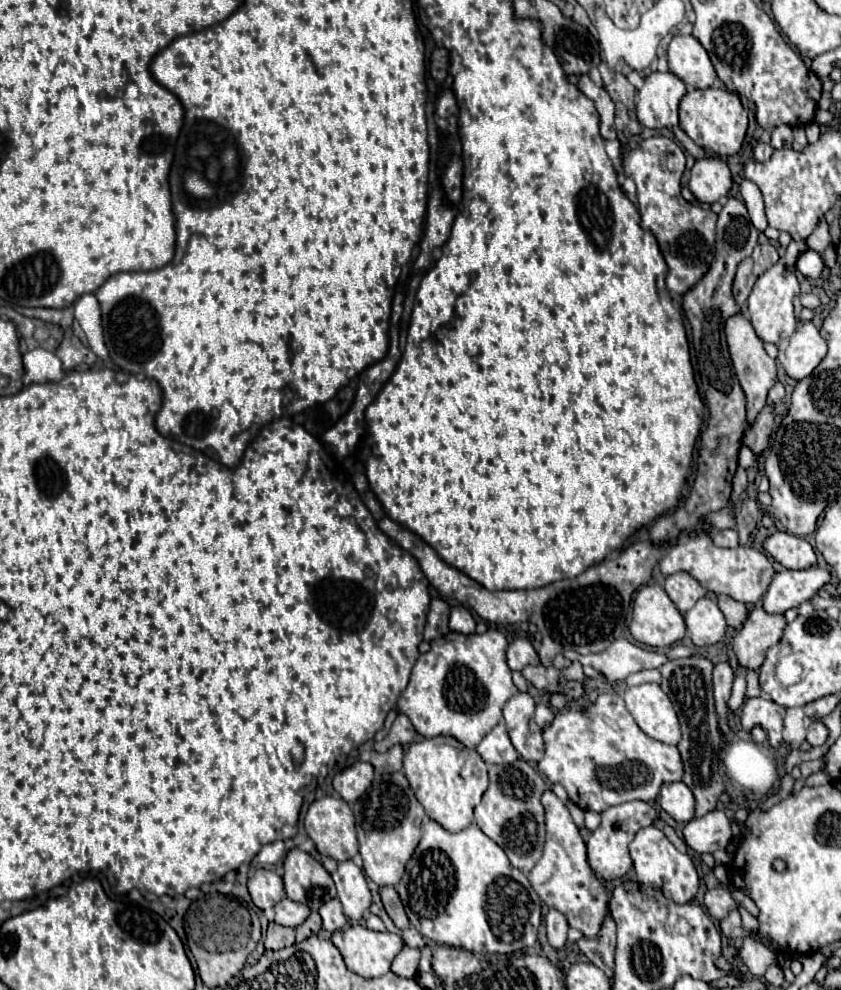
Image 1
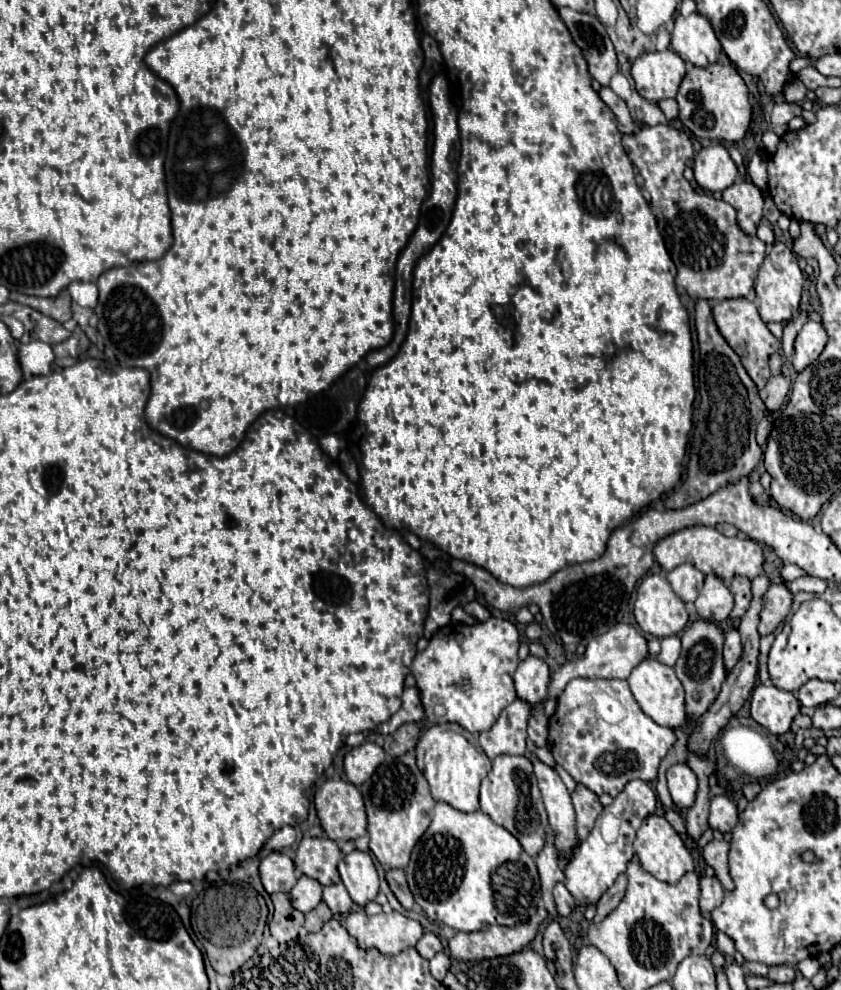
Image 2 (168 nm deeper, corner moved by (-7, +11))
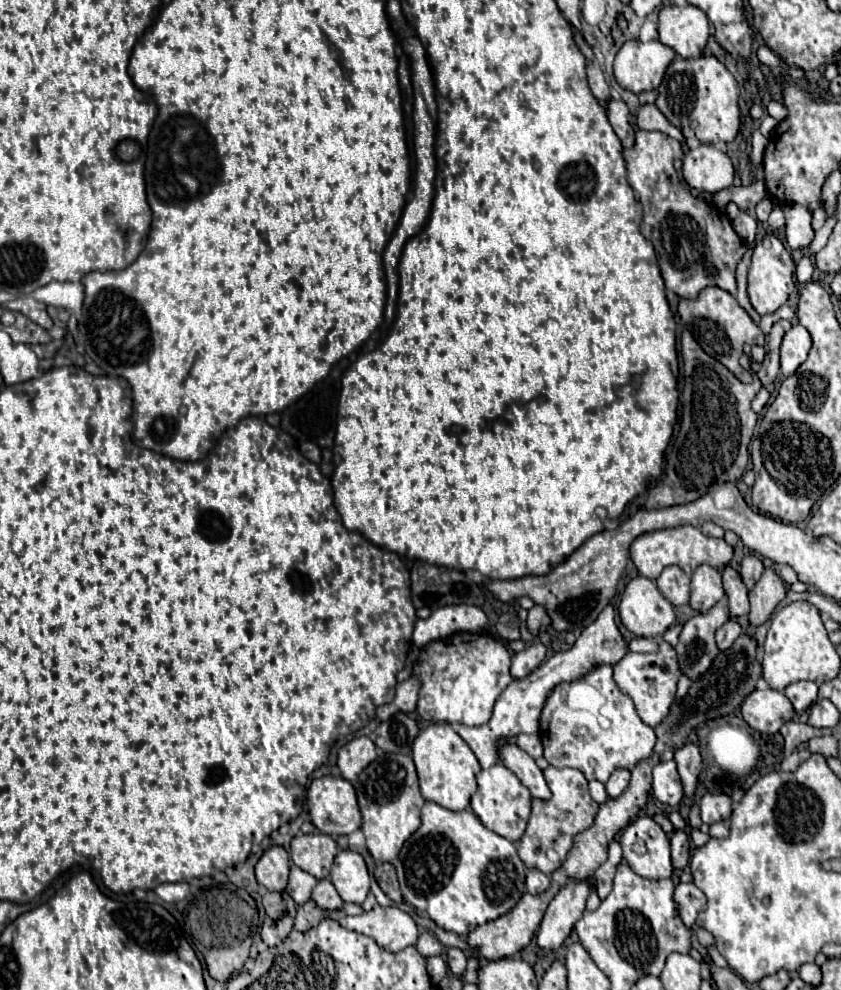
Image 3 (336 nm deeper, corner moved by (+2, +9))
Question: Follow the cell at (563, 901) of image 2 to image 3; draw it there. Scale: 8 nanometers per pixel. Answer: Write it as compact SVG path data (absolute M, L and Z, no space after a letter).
M539 870L527 872L527 890L531 894L543 894L551 886L551 878Z

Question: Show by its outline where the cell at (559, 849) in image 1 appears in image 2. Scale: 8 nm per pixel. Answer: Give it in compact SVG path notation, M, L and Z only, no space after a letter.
M538 758L532 760L532 766L538 778L544 806L548 810L550 826L552 830L560 830L560 838L556 838L556 842L560 842L560 850L568 850L568 846L572 846L572 818L574 818L570 794L560 776L554 772L554 768L546 766Z

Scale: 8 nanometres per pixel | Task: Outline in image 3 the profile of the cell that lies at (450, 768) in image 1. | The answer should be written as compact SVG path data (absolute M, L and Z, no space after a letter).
M429 724L419 732L413 744L413 762L417 766L419 786L425 800L457 812L469 806L471 796L477 790L475 774L481 766L465 740L449 724Z

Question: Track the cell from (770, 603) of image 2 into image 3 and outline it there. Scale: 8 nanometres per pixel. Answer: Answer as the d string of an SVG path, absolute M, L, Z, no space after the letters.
M767 568L763 572L761 580L755 584L755 588L749 592L749 602L751 602L749 622L751 622L751 626L765 624L771 618L777 604L785 598L785 594L787 594L787 588L785 588L783 580L771 568Z

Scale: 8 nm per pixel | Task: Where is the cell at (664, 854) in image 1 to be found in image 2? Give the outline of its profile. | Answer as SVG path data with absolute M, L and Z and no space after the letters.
M652 814L642 822L642 826L636 832L634 852L638 854L638 860L644 870L648 870L652 876L656 876L658 880L668 882L668 884L676 884L686 872L694 870L694 860L692 860L688 848L684 846L678 832L668 824L668 820L664 816Z

